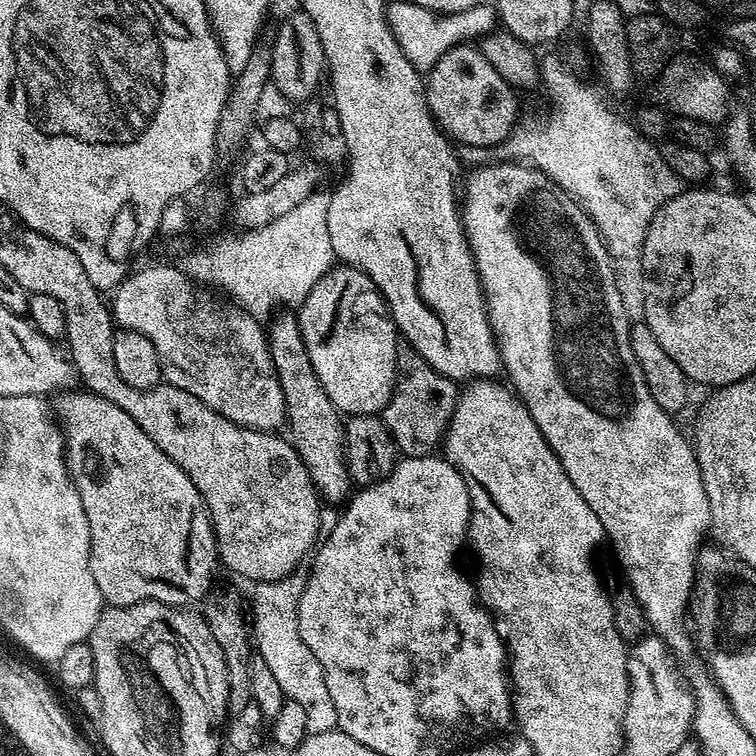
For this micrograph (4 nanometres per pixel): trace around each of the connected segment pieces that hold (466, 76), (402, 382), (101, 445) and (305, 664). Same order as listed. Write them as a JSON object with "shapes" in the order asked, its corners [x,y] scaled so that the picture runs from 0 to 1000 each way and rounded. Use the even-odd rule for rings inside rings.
{"shapes":[[[[607,61],[585,71],[583,79],[565,97],[563,120],[566,143],[583,175],[604,192],[655,197],[684,168],[683,152],[688,148],[684,118],[676,116],[648,82],[638,77],[631,62]]],[[[538,452],[524,456],[524,504],[516,532],[505,546],[508,562],[516,569],[525,594],[534,603],[565,603],[583,591],[587,573],[603,541],[604,504],[579,495]]],[[[115,516],[87,519],[75,522],[73,529],[73,544],[77,546],[78,560],[87,573],[90,624],[101,640],[103,659],[108,659],[108,675],[114,675],[114,690],[119,690],[119,733],[122,734],[119,759],[124,759],[124,770],[130,770],[130,780],[138,787],[139,795],[155,804],[169,804],[175,799],[188,798],[189,794],[208,794],[229,802],[254,802],[258,800],[254,799],[258,794],[269,795],[282,782],[280,761],[284,759],[286,751],[288,753],[288,737],[280,688],[275,684],[275,671],[270,668],[267,653],[262,653],[262,643],[257,643],[257,638],[251,638],[251,632],[243,626],[241,616],[235,616],[229,608],[220,606],[220,601],[214,601],[214,595],[209,595],[204,579],[198,579],[198,574],[193,574],[193,569],[188,569],[188,563],[183,563],[183,558],[177,558],[177,553],[172,553],[172,548],[167,548],[167,542],[151,537],[151,532],[127,524]]],[[[397,759],[381,762],[377,767],[364,767],[356,772],[339,772],[333,783],[333,804],[331,799],[331,831],[336,837],[336,857],[345,870],[357,881],[368,907],[373,907],[380,925],[394,929],[405,942],[406,972],[431,971],[446,967],[442,927],[437,923],[437,913],[431,913],[431,897],[421,870],[410,865],[410,854],[399,849],[399,839],[394,839],[394,796],[399,791],[403,763]]]]}

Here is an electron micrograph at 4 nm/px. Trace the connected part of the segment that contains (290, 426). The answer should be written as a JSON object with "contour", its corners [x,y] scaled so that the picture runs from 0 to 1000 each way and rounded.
{"contour":[[[376,410],[360,422],[362,423],[358,431],[352,437],[354,462],[378,532],[377,557],[381,570],[384,569],[384,585],[399,606],[419,652],[433,665],[454,665],[464,652],[466,639],[456,614],[455,558],[451,546],[437,532],[435,524],[426,516],[425,505],[414,492],[390,414]]]}

